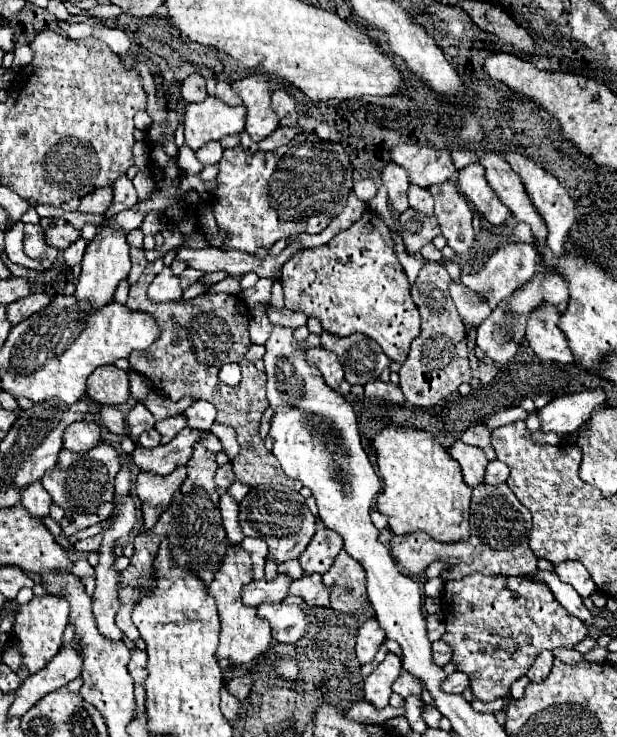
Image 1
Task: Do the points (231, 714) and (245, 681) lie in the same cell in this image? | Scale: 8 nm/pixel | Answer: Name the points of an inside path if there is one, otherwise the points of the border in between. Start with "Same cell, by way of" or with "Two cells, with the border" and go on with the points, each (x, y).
Two cells, with the border (223, 686), (226, 688), (226, 691), (229, 694), (231, 694), (231, 696), (234, 696), (241, 703)

